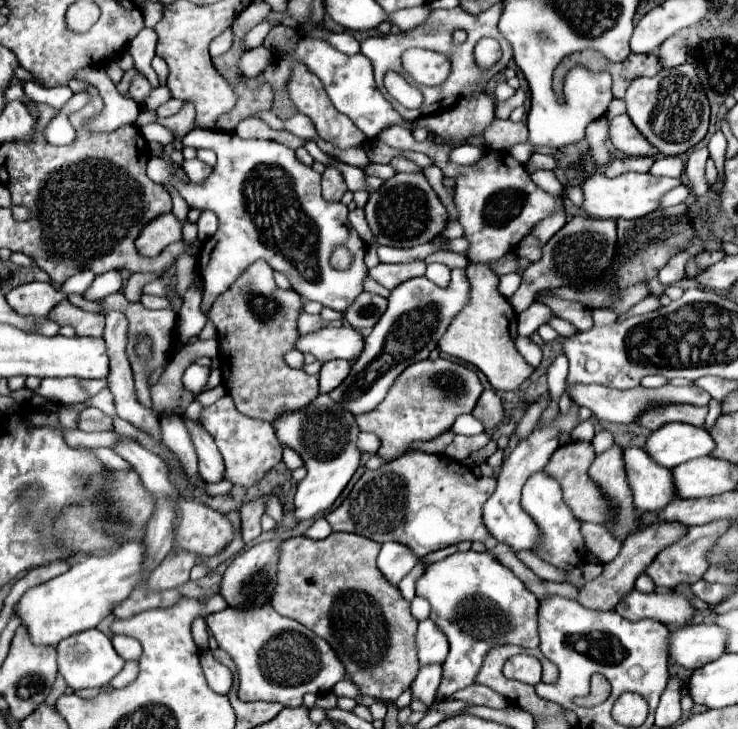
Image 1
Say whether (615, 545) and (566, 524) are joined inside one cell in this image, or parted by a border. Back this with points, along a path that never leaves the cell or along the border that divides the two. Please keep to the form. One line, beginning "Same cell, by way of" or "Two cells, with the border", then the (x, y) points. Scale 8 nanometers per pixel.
Two cells, with the border (583, 522), (581, 531), (587, 551), (604, 564)

